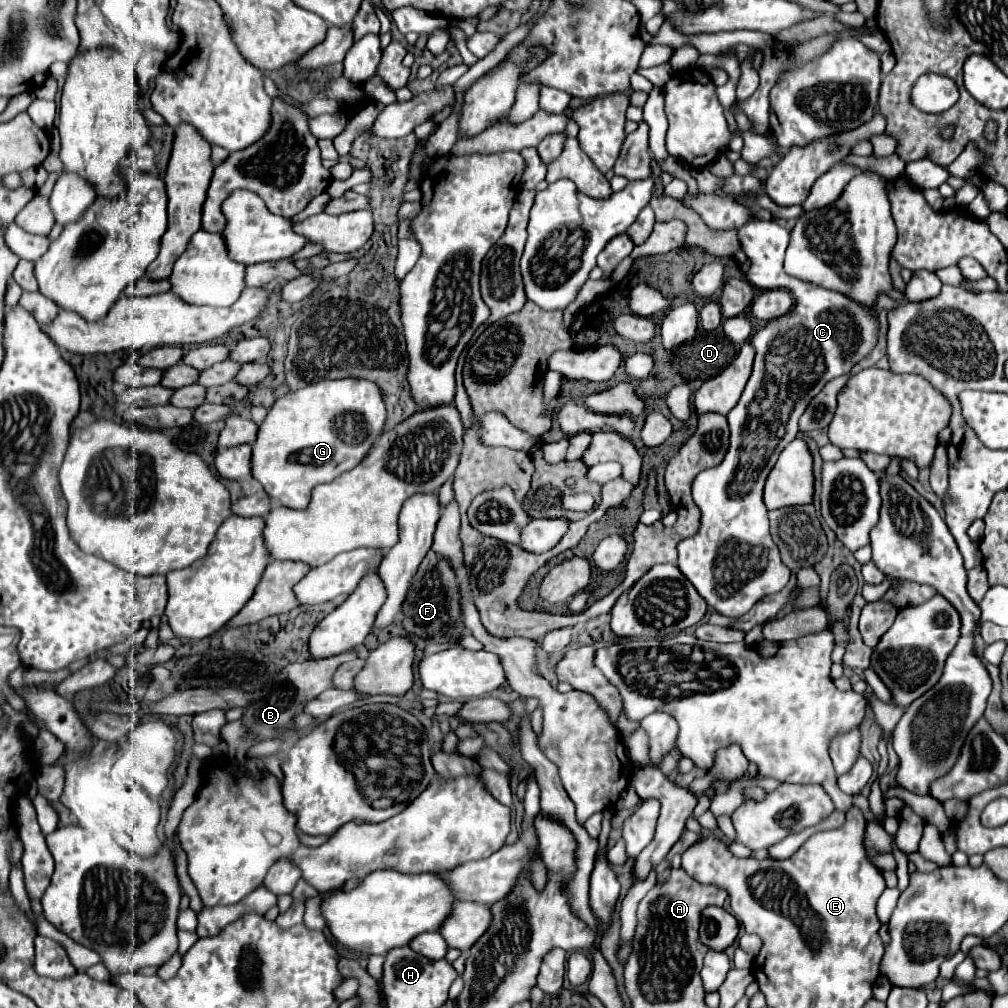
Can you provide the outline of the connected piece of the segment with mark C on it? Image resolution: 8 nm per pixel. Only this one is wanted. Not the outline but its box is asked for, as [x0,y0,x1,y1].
[679,220,879,618]

